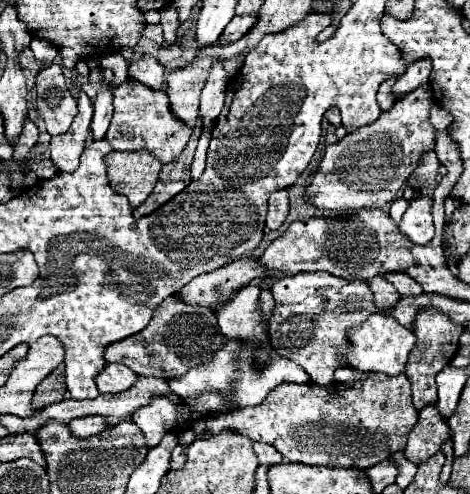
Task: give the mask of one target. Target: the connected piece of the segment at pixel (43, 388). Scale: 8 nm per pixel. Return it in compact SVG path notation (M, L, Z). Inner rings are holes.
M59 365L55 371L51 371L35 389L33 393L33 409L39 411L47 405L53 405L57 401L63 401L65 399L65 365Z

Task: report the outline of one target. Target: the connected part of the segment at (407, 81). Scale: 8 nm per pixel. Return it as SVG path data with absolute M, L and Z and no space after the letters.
M417 59L417 61L409 63L407 71L395 83L397 99L407 95L407 91L413 91L413 87L419 87L419 85L427 83L429 81L429 73L431 73L431 59L429 61L427 59Z

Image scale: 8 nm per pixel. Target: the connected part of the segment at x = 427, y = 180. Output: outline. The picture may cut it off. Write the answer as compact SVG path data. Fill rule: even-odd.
M425 151L425 153L421 155L419 165L417 165L415 171L409 175L407 185L413 187L415 191L419 191L421 187L431 187L433 183L437 183L439 167L441 167L441 163L439 163L436 153L433 153L433 151Z

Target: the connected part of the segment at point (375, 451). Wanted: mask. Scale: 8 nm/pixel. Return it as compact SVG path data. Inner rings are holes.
M371 373L353 387L343 383L331 383L329 387L281 383L261 405L209 415L207 431L217 435L223 429L233 429L251 441L269 443L289 463L365 471L393 451L403 451L407 433L415 423L417 409L411 403L411 385L405 373L395 377Z

